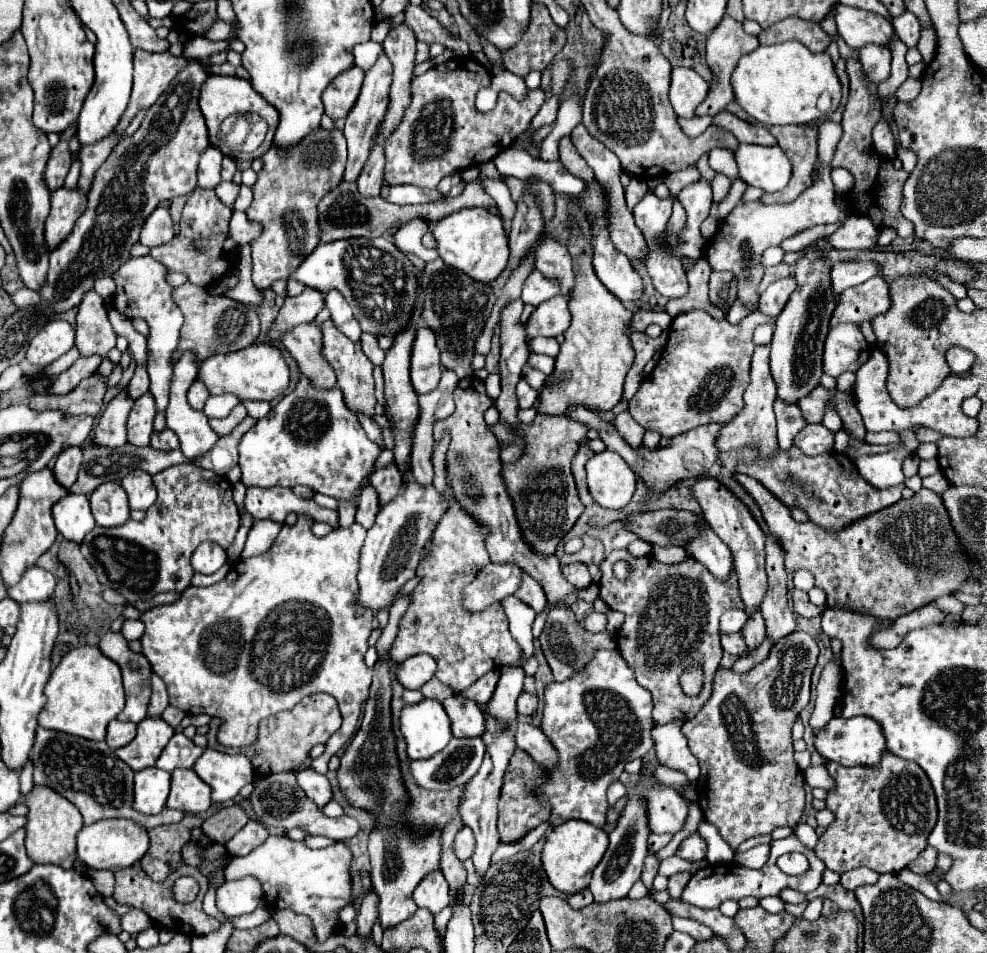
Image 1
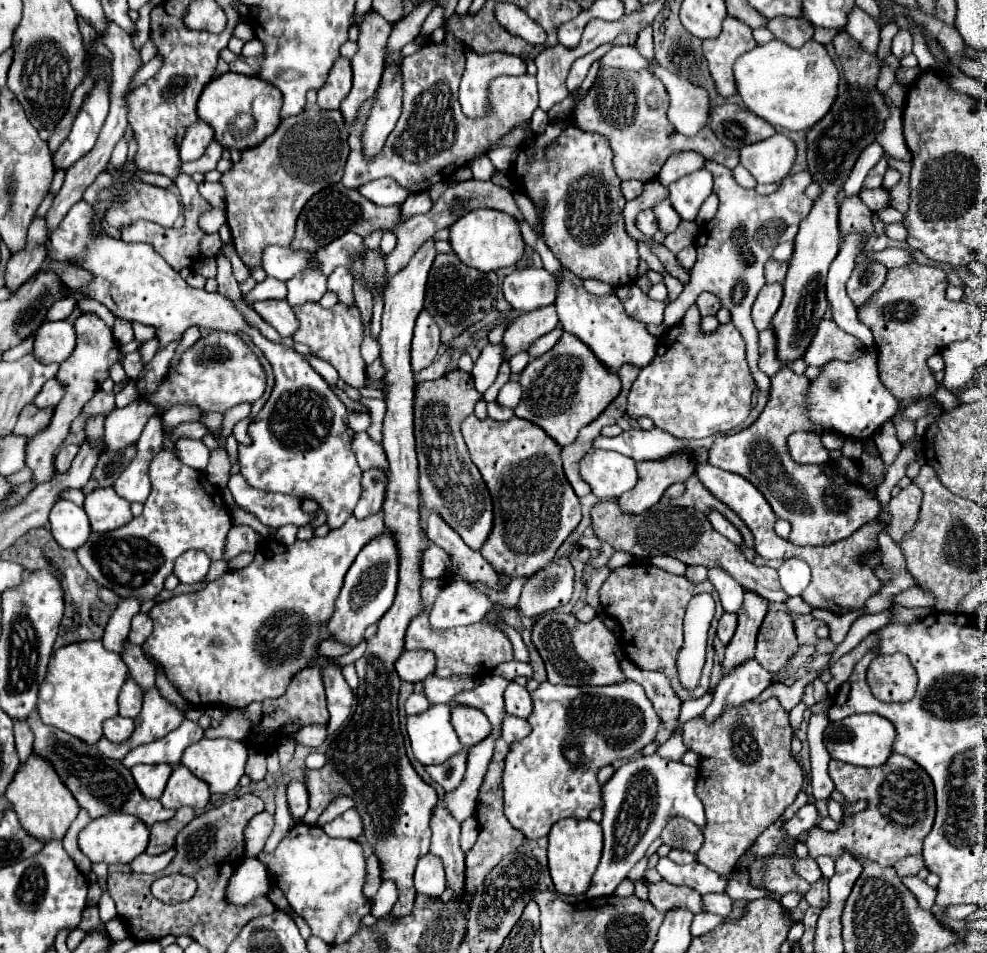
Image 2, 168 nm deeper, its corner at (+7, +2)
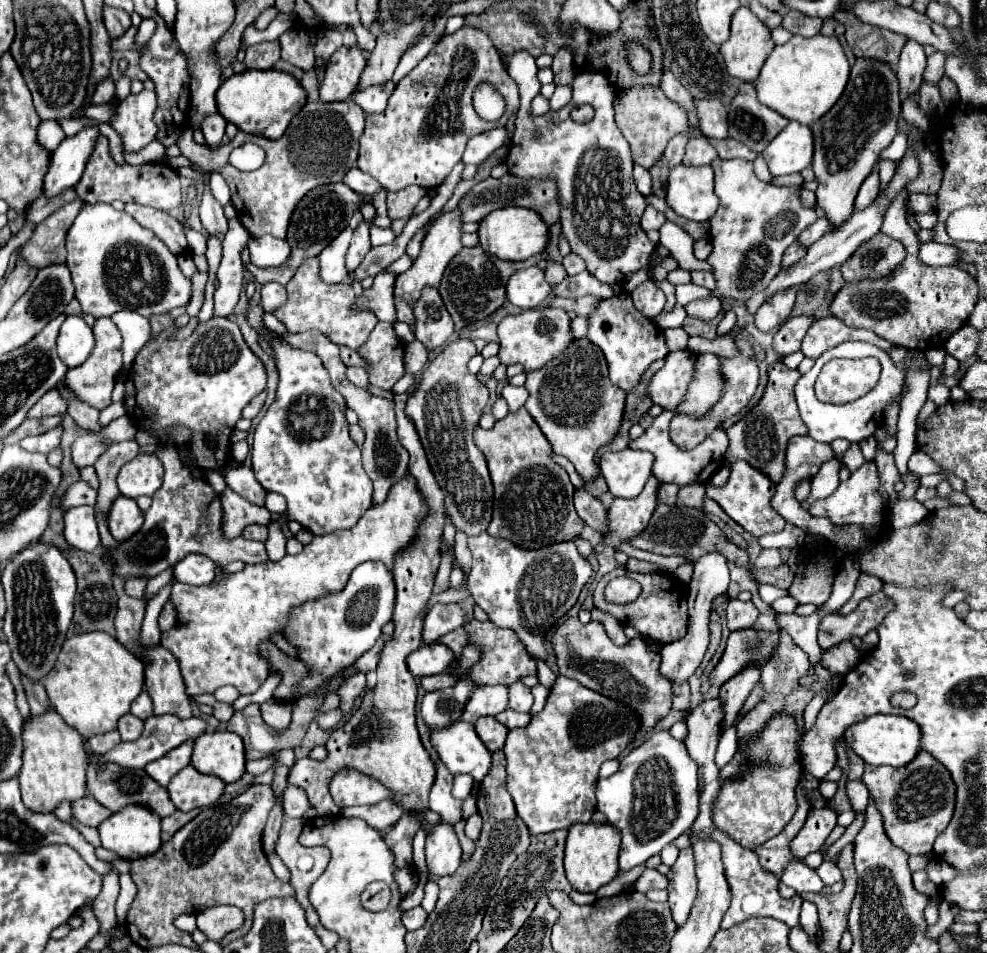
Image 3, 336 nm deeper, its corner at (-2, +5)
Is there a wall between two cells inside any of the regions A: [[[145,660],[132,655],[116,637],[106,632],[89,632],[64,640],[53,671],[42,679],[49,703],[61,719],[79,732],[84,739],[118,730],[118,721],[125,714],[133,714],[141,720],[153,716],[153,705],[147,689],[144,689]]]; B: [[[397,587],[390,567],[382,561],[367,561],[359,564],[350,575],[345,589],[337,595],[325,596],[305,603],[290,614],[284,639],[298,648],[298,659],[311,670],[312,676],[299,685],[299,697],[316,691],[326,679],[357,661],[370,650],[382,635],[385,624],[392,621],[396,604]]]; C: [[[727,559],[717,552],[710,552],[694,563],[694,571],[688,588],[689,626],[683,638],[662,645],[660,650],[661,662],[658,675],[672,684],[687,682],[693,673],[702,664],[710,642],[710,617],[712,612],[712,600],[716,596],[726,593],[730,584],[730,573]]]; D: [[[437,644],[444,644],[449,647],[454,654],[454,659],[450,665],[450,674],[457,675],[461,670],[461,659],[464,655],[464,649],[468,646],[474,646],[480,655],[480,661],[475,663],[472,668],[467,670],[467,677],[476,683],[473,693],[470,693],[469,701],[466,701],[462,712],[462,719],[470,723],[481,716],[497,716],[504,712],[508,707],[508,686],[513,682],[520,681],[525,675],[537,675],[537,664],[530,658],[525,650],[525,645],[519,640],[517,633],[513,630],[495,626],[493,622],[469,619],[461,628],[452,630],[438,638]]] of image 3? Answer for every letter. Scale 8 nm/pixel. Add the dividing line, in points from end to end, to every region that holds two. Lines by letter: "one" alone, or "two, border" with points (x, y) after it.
A: two, border (143, 688), (130, 704), (130, 712)
B: one
C: one
D: two, border (476, 685), (485, 682), (489, 684), (503, 683), (507, 687)

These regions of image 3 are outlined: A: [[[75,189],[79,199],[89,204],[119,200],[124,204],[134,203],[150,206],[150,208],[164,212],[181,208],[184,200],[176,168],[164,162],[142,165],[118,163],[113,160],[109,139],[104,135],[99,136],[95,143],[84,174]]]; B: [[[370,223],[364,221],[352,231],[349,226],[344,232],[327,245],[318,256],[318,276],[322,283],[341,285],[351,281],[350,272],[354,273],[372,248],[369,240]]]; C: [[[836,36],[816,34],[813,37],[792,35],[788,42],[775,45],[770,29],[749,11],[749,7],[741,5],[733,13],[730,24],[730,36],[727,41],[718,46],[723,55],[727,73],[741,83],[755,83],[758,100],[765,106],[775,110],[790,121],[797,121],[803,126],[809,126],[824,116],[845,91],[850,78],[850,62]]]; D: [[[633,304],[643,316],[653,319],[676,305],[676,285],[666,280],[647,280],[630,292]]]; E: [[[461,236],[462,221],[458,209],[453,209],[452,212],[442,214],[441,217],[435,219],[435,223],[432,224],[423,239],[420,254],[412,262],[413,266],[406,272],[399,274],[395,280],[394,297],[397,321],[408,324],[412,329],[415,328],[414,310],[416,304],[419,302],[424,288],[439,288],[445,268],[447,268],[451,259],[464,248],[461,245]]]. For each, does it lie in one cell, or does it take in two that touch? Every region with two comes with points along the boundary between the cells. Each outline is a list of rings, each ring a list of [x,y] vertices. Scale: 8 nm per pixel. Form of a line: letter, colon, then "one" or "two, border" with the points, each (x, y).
A: one
B: two, border (352, 231), (351, 241), (346, 249), (343, 263), (348, 272)
C: two, border (776, 45), (764, 59), (759, 73), (754, 80), (755, 82)
D: two, border (654, 281), (664, 293), (666, 299), (663, 307), (664, 310)
E: one

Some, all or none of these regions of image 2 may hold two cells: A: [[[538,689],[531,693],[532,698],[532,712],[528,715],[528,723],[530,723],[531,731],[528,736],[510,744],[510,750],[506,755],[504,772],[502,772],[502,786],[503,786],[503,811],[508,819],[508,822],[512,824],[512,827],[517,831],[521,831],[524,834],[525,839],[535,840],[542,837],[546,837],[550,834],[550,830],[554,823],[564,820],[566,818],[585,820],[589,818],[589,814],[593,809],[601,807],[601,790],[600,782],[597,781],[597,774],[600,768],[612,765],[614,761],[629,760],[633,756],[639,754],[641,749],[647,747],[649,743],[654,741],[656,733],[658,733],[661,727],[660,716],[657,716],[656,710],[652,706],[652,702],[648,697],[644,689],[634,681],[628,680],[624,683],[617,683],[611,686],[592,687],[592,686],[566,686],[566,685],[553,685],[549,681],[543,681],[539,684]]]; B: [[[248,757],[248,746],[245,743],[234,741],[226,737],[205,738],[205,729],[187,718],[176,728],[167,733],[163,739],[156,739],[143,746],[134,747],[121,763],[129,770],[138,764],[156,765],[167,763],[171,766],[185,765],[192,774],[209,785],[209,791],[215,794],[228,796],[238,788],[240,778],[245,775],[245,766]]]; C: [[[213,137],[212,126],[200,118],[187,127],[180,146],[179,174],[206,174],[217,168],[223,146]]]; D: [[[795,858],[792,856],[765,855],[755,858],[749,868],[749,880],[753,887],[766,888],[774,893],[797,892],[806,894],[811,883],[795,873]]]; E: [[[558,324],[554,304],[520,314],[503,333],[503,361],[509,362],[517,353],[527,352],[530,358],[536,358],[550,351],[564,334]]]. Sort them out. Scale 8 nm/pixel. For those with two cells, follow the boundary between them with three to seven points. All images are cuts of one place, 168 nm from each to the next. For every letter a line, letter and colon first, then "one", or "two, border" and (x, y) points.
A: one
B: two, border (204, 738), (202, 737), (197, 742), (190, 744), (183, 751), (180, 758), (181, 763)
C: two, border (212, 138), (198, 159), (181, 162)
D: one
E: two, border (556, 327), (542, 335), (527, 352)

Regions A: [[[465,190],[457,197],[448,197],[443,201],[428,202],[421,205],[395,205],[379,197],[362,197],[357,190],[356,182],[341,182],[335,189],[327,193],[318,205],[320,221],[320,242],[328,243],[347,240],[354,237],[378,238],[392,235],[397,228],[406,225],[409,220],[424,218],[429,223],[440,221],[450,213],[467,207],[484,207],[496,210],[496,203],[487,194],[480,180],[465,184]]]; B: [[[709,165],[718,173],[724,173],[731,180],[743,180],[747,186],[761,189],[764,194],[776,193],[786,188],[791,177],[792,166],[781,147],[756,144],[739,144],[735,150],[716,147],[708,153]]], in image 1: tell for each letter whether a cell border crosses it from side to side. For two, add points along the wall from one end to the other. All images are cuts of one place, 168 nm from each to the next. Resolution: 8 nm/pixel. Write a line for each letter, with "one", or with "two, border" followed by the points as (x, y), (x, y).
A: one
B: two, border (734, 150), (733, 158), (738, 177)

